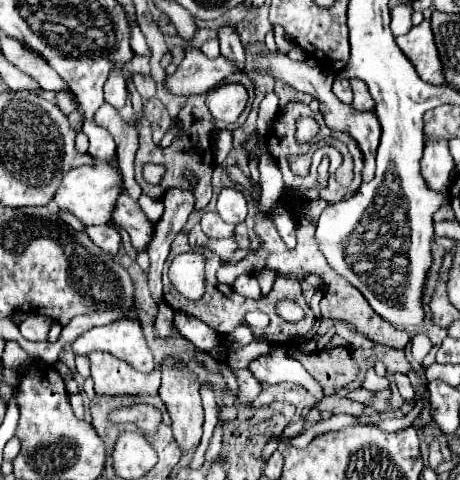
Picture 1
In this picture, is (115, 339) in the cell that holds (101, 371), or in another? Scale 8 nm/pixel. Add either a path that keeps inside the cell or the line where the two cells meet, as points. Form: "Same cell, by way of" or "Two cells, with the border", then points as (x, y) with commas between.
Two cells, with the border (87, 355), (93, 351), (109, 352), (116, 356), (116, 358), (132, 364), (137, 371), (150, 373), (155, 370)

